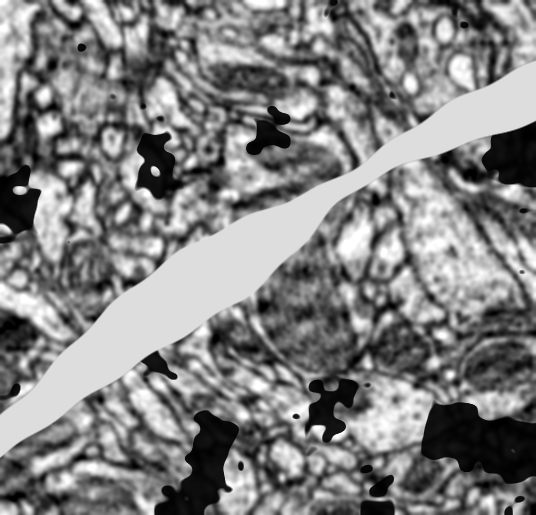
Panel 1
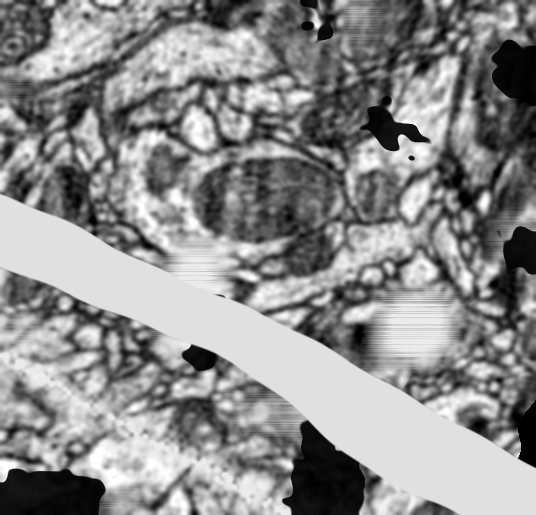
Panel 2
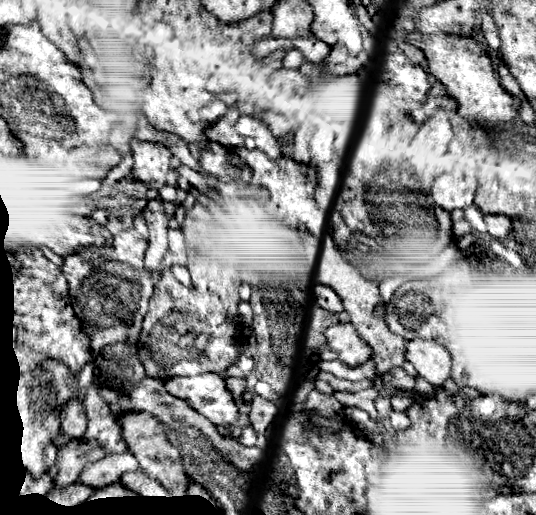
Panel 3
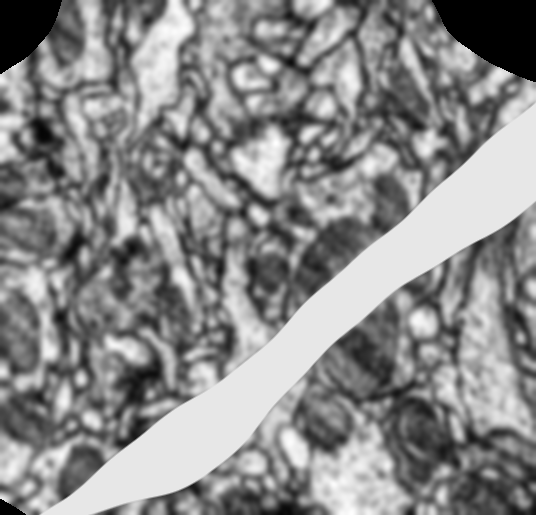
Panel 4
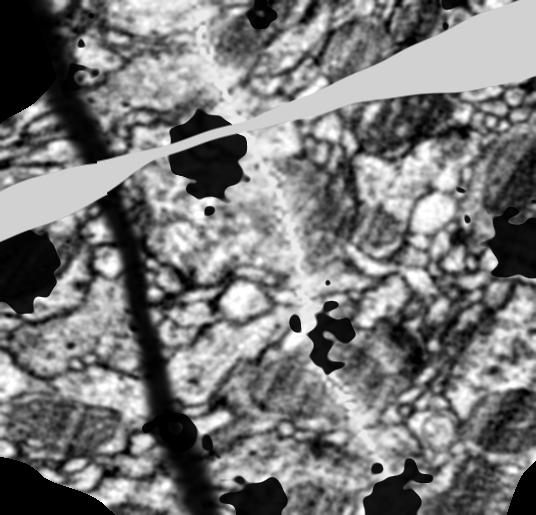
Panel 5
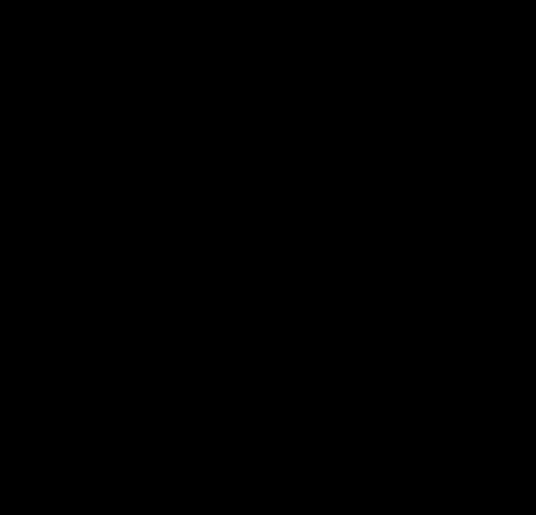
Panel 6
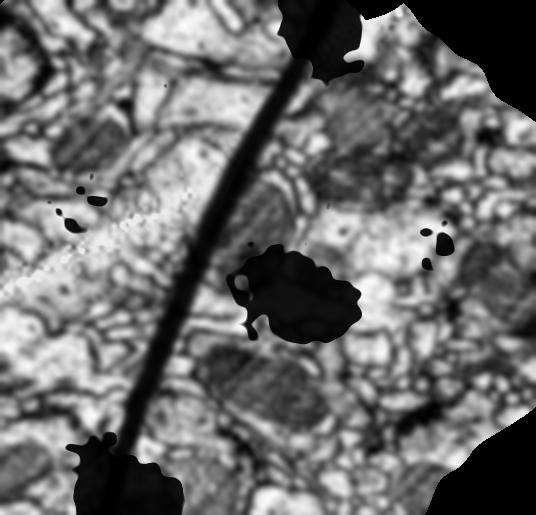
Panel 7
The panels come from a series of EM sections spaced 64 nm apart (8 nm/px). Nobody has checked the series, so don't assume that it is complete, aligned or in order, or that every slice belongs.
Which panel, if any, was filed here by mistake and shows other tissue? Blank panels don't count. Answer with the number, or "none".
none

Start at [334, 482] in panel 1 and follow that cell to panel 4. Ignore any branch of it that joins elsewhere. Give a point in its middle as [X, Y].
[255, 486]

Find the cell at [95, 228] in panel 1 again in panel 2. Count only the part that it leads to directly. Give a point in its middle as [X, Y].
[158, 421]

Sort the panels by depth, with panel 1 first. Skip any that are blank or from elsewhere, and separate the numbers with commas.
1, 4, 2, 7, 3, 5

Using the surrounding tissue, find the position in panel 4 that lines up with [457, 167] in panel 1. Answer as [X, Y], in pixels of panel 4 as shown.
[527, 336]

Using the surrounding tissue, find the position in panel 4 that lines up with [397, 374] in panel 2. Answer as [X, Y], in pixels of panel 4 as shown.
[106, 306]

